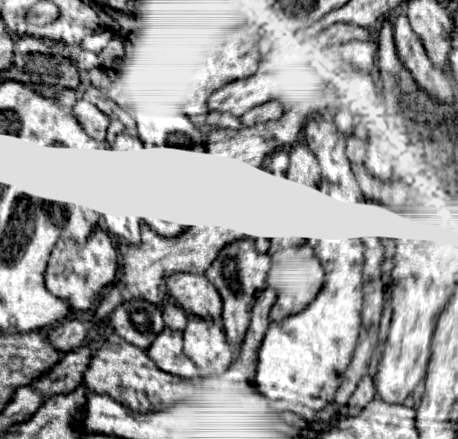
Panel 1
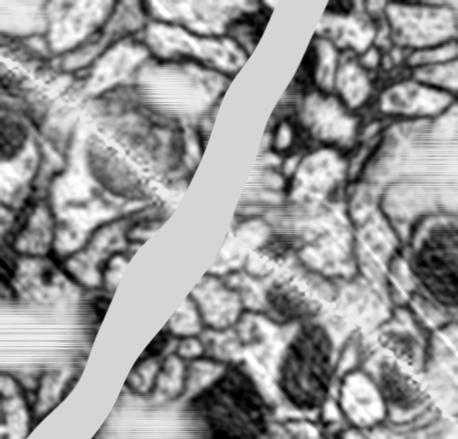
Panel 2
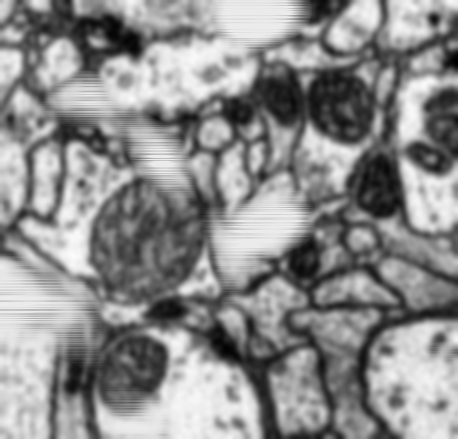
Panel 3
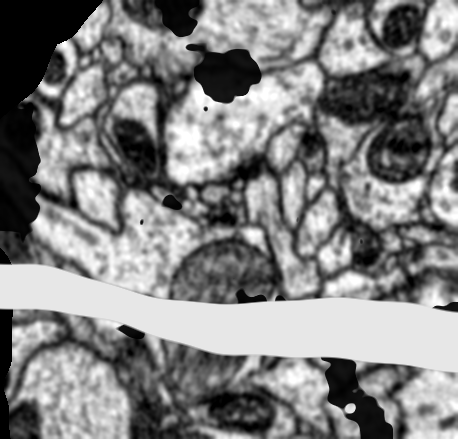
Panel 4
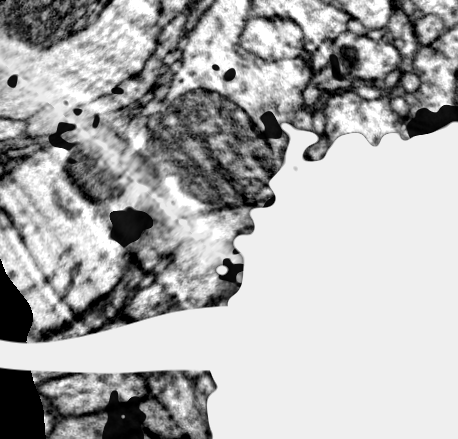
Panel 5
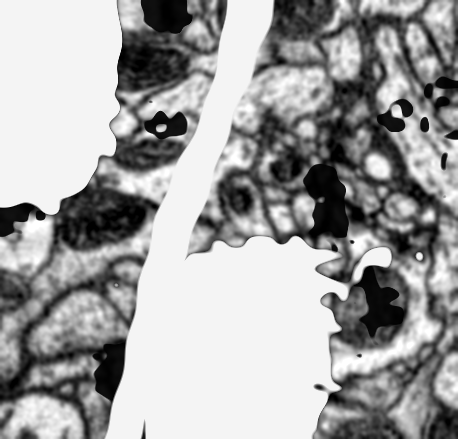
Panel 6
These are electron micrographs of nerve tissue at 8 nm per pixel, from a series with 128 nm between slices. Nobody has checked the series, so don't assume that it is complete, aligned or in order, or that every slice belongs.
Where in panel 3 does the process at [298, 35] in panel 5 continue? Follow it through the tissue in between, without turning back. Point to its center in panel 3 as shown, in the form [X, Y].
[46, 160]

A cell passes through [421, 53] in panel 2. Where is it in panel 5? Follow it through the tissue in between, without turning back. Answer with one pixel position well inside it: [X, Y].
[427, 29]

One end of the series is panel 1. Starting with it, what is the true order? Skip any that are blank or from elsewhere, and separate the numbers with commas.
1, 6, 2, 3, 5, 4

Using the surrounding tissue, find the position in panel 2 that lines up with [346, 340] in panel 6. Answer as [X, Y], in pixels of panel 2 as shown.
[100, 164]

